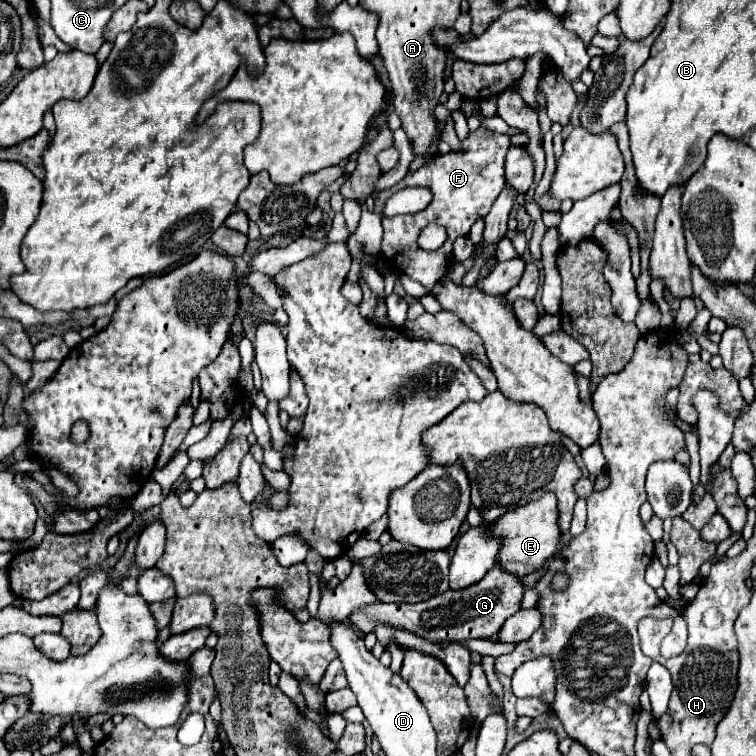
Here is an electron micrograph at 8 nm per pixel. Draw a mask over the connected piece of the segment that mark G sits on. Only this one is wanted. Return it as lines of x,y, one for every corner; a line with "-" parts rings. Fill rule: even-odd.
495,566
491,568
491,572
487,572
487,576
483,576
483,580
467,588
447,590
419,604
379,604
379,606
363,608
359,612
353,612
351,620
363,634
373,632
371,624
375,624
375,620
381,620
381,622
389,622
393,626
405,628
431,642
491,638
501,630
507,618
511,618
517,610
521,610
523,592
525,592
523,578

